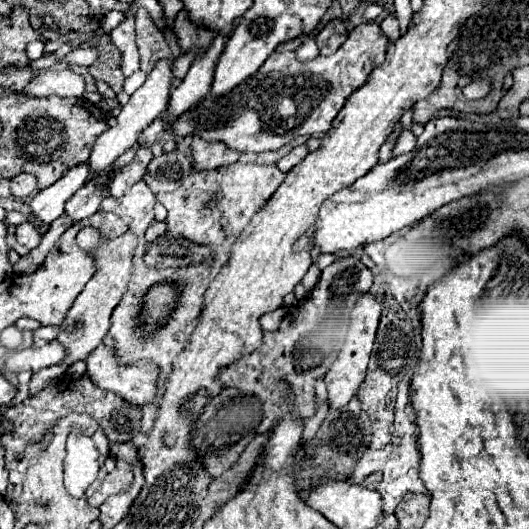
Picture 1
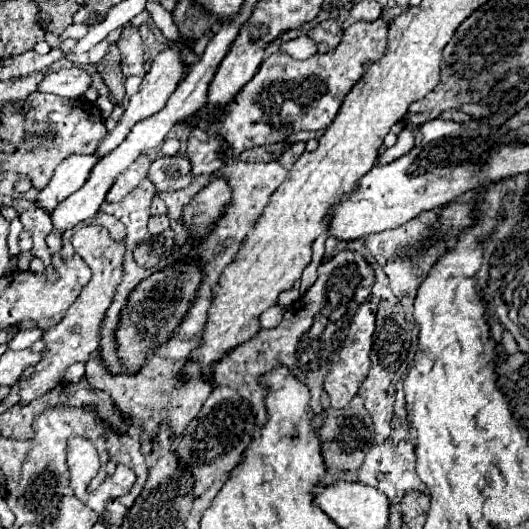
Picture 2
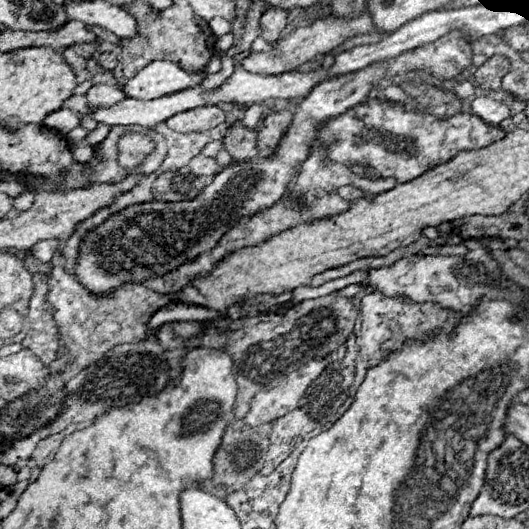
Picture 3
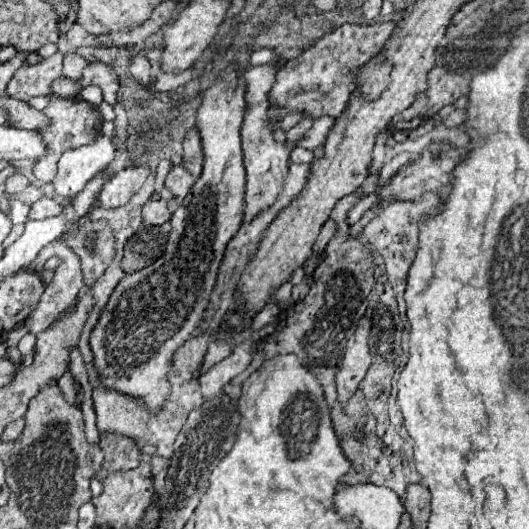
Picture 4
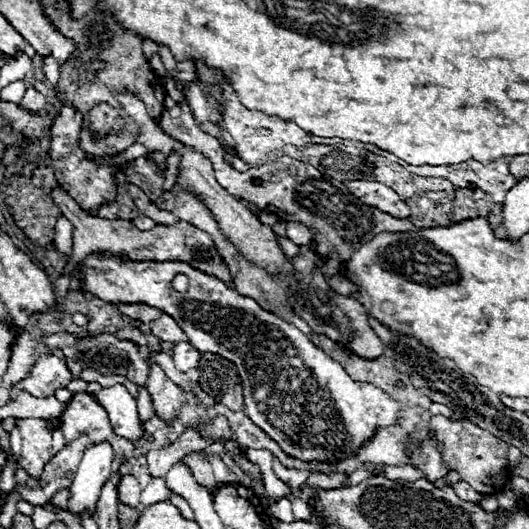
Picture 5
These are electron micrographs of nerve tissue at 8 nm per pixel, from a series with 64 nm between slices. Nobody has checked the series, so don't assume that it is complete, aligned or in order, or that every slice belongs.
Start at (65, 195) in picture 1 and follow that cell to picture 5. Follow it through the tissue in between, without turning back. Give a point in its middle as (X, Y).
(122, 409)

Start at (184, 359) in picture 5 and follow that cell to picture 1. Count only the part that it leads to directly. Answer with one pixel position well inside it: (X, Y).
(158, 228)

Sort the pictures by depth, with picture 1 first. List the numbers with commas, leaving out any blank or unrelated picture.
1, 2, 3, 4, 5

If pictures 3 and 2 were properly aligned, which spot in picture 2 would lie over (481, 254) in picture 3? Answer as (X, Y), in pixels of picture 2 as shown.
(438, 134)

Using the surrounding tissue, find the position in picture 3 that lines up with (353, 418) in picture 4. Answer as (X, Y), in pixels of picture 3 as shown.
(251, 441)

